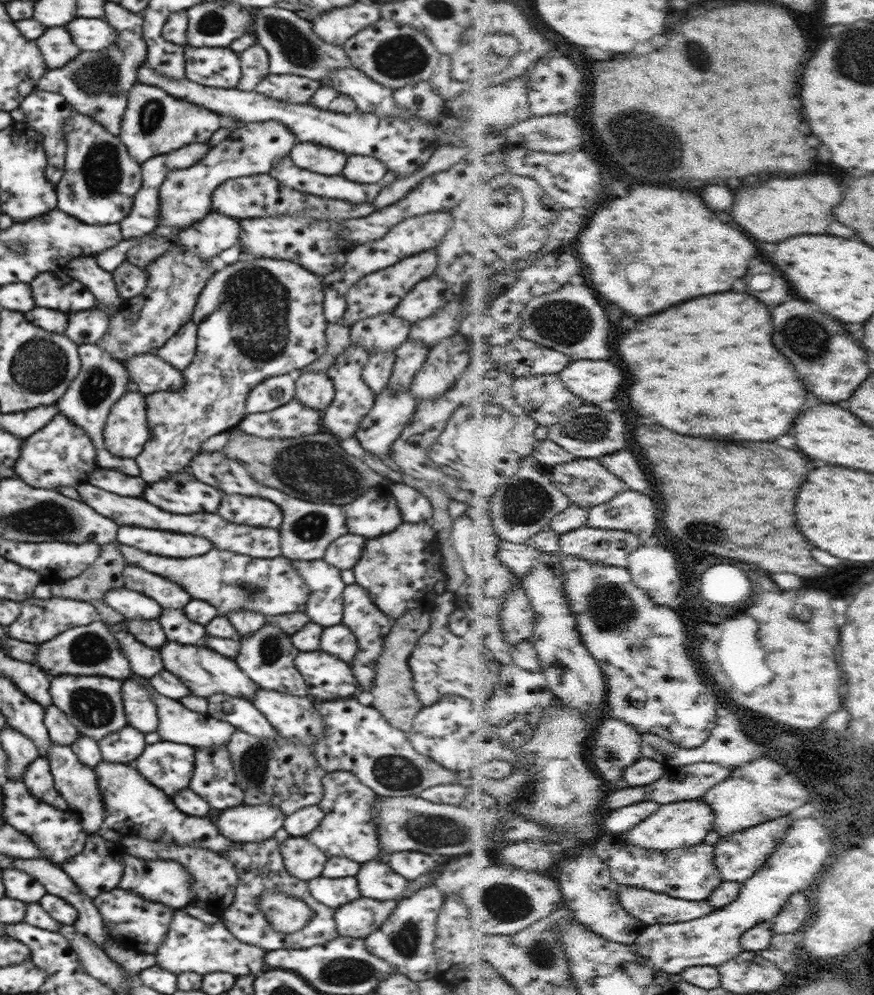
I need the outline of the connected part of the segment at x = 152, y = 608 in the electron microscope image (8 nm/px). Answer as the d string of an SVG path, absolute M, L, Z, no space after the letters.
M126 587L108 589L104 602L128 620L158 620L162 615L163 608L156 600Z

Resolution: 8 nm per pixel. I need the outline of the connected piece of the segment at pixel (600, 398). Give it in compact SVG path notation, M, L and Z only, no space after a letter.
M610 360L574 361L560 375L589 404L614 400L624 384L624 368Z

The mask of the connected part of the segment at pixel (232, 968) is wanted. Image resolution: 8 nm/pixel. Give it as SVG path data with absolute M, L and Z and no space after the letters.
M175 909L172 918L162 944L153 953L156 957L156 965L159 967L176 974L176 976L188 971L202 976L224 971L235 977L241 977L250 974L250 972L257 975L262 970L266 970L266 964L264 964L266 950L258 946L250 946L250 944L236 939L221 920L215 924L206 924L181 909Z

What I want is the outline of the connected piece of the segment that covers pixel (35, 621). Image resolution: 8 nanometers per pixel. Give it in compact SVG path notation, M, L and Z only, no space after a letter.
M54 596L46 600L32 597L19 603L20 616L12 624L7 626L7 636L34 645L49 642L55 636L70 628L84 626L91 622L101 620L98 611L92 604L79 600Z

